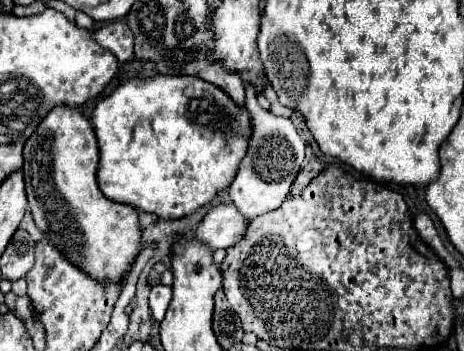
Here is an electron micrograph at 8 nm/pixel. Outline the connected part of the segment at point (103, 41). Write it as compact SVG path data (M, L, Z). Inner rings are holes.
M127 21L103 23L97 31L91 31L91 37L101 47L109 49L121 63L133 57L133 33Z

